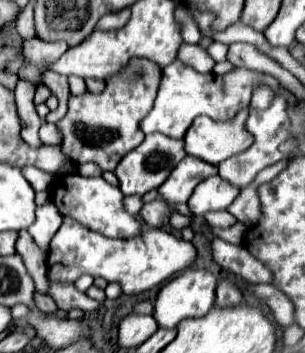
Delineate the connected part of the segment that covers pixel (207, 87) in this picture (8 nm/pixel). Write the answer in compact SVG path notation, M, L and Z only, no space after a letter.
M173 61L169 67L163 71L161 87L155 99L153 109L149 115L141 121L141 129L145 135L149 133L163 133L173 139L183 139L185 131L193 123L197 115L211 115L215 121L225 121L237 115L237 111L245 109L249 105L249 99L253 95L255 87L267 85L273 93L281 95L281 83L271 77L263 75L259 71L249 71L249 69L233 69L225 75L215 75L215 73L197 73L191 67L185 67L181 61Z

